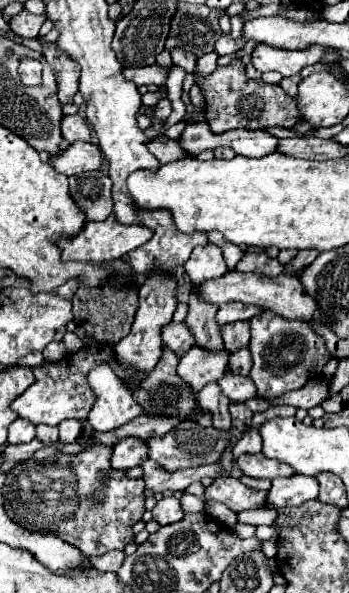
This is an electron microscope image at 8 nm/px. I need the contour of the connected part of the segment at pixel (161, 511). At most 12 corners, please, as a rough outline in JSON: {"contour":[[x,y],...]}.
{"contour":[[167,495],[153,507],[159,525],[171,525],[185,517],[179,499]]}

